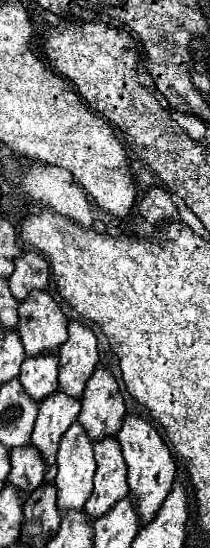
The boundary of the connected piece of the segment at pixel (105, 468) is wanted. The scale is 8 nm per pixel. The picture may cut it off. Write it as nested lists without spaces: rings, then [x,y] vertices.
[[[114,436],[92,442],[94,458],[96,458],[96,474],[94,474],[94,490],[86,502],[86,512],[96,520],[104,516],[114,502],[128,494],[126,484],[126,462],[122,458],[120,442]]]

